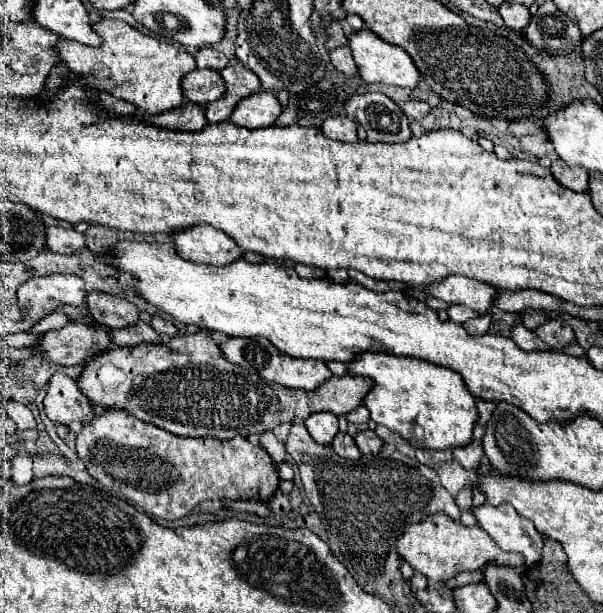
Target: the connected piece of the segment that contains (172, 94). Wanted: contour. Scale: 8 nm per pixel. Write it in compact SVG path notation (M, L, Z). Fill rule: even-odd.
M103 18L93 24L93 30L103 40L97 48L59 38L59 64L63 64L71 74L81 76L93 88L105 90L121 100L129 100L141 114L159 114L163 110L177 108L183 102L181 78L195 70L195 58L189 52L179 52L177 44L159 42L123 20Z

